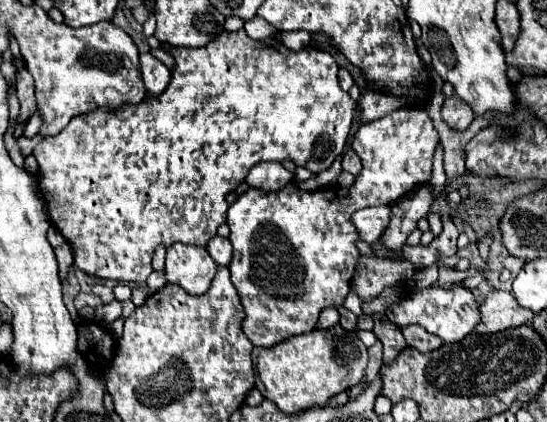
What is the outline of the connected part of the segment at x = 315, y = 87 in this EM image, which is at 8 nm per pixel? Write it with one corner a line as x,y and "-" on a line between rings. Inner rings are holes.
239,29
235,33
221,33
217,39
207,43
205,47
197,49
187,49
187,47
169,47
171,55
175,57
175,69
171,75
169,87
157,95
157,97
145,97
137,105
123,105
115,111
109,111
105,107
97,107
85,115
77,115
71,119
71,123
61,131
59,135
45,137
33,151
33,155
39,161
39,173
37,173
37,183
39,191
47,203
49,219
51,223
61,231
61,235
71,243
73,247
73,257
75,257
75,267
89,275
97,275
103,279
115,279
115,281
133,281
133,283
143,283
151,273
151,259
153,251
157,245
171,247
173,243
189,243
189,245
207,245
207,241
217,233
217,227
225,223
227,219
227,201
225,195
233,191
239,183
245,181
249,169
261,161
283,161
291,159
297,167
307,167
313,175
329,169
337,155
343,151
347,133
351,129
353,121
353,111
355,111
355,101
349,97
339,87
337,81
337,63
335,59
319,49
305,49
301,53
287,51
281,41
269,41
269,43
257,43
253,41
245,29

